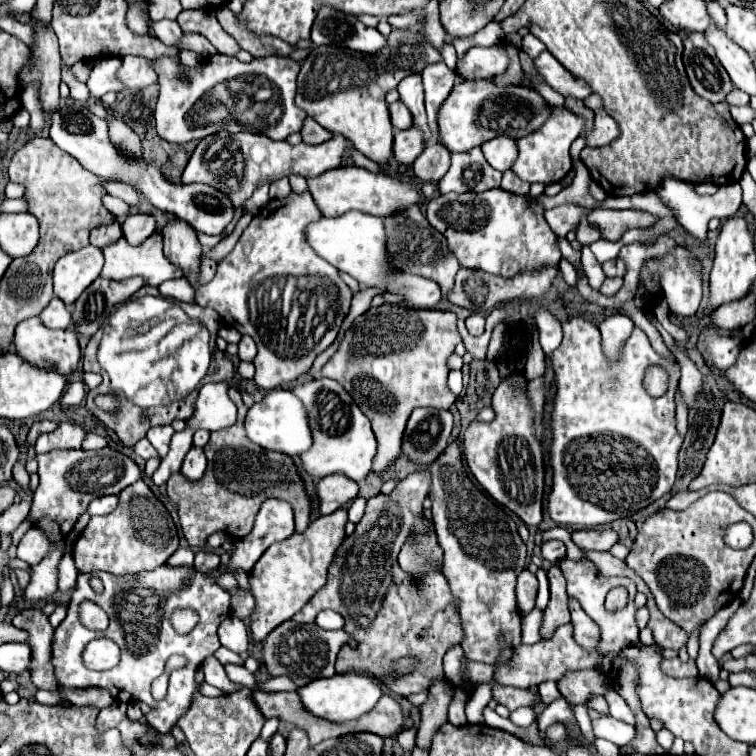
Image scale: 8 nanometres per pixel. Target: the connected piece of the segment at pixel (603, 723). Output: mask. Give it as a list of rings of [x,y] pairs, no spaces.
[[[600,716],[592,720],[592,730],[596,738],[604,738],[614,742],[616,746],[624,746],[630,744],[630,740],[634,738],[634,728],[626,722],[620,722],[612,716]]]

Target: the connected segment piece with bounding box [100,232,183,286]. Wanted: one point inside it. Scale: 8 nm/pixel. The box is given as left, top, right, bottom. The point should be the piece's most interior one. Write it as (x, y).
(123, 261)

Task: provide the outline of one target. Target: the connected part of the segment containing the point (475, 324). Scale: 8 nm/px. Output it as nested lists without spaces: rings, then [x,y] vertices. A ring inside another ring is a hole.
[[[472,314],[466,318],[466,328],[472,336],[480,336],[484,332],[484,316],[482,314]]]

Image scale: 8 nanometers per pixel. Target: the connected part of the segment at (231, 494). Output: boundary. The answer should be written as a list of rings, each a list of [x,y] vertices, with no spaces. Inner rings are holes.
[[[230,388],[230,398],[238,406],[238,420],[234,426],[210,432],[210,440],[204,446],[208,458],[206,476],[198,482],[186,480],[180,472],[168,480],[168,496],[178,504],[178,518],[184,532],[184,538],[190,546],[202,548],[210,534],[224,532],[234,538],[244,538],[250,534],[258,508],[268,498],[282,498],[292,504],[296,518],[296,532],[300,534],[310,522],[310,498],[306,496],[304,482],[298,476],[298,470],[290,456],[280,452],[266,452],[246,438],[244,416],[248,408],[242,402],[242,396],[236,388]],[[230,450],[230,464],[228,464]],[[230,478],[230,482],[228,482]]]

